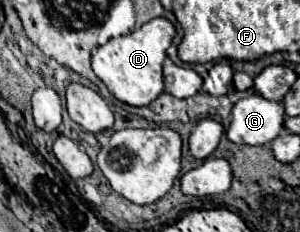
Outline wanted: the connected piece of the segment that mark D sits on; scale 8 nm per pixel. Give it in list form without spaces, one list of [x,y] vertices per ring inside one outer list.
[[[156,17],[144,23],[140,29],[122,37],[114,37],[106,45],[98,47],[92,53],[92,69],[118,101],[134,107],[146,107],[164,91],[162,65],[174,35],[174,25],[168,19]]]

